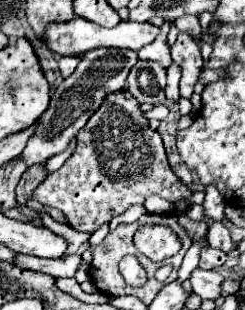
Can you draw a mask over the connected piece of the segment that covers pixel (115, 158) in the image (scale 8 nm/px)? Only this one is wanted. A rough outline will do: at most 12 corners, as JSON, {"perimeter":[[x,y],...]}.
{"perimeter":[[127,91],[33,191],[97,231],[147,195],[191,191]]}

